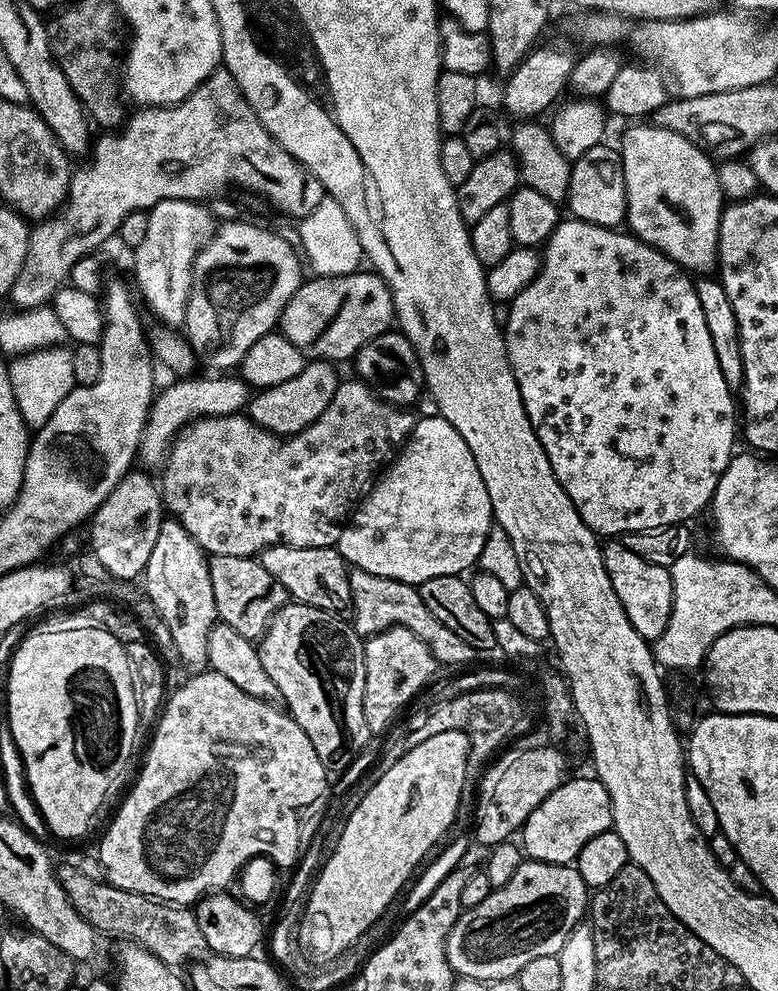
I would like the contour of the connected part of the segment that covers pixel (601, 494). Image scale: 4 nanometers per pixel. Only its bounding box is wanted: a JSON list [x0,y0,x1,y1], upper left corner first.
[502,218,738,538]

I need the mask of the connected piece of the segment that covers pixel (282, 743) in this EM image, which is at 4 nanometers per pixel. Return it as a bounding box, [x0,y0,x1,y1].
[98,670,329,906]

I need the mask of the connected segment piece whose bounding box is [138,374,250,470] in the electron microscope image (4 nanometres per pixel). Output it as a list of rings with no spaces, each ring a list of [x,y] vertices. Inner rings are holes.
[[[216,374],[220,376],[193,375],[191,378],[180,378],[169,388],[155,393],[152,409],[148,412],[148,421],[144,427],[144,436],[140,439],[138,460],[145,469],[159,469],[168,456],[168,449],[172,447],[181,428],[185,424],[201,419],[205,416],[234,416],[245,411],[250,399],[250,389],[239,375]],[[232,375],[232,376],[228,376]]]

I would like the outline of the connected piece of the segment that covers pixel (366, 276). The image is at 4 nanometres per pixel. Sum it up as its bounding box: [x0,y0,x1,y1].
[279,270,396,362]

